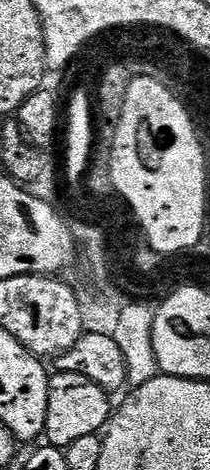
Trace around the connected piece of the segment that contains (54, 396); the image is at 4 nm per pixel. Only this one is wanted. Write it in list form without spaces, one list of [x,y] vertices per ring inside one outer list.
[[[52,372],[47,383],[47,410],[43,428],[46,444],[67,451],[70,445],[93,436],[98,429],[100,432],[111,420],[113,412],[113,404],[107,397],[110,397],[108,390],[93,383],[93,379],[84,373]]]

